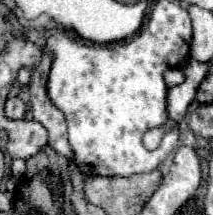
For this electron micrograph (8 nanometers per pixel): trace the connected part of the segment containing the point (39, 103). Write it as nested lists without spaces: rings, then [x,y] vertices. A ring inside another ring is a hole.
[[[49,51],[43,53],[41,63],[35,67],[33,77],[31,77],[31,111],[33,111],[33,119],[39,121],[47,133],[49,133],[49,145],[61,153],[63,157],[67,157],[69,161],[73,161],[73,147],[69,145],[67,139],[67,125],[65,125],[65,115],[49,101],[49,95],[45,93],[47,89],[47,81],[49,81],[49,69],[53,63],[53,55]]]

